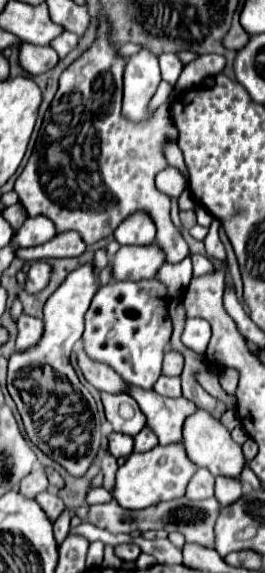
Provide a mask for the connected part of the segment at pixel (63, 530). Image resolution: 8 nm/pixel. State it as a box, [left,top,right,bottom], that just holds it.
[53,509,71,545]

